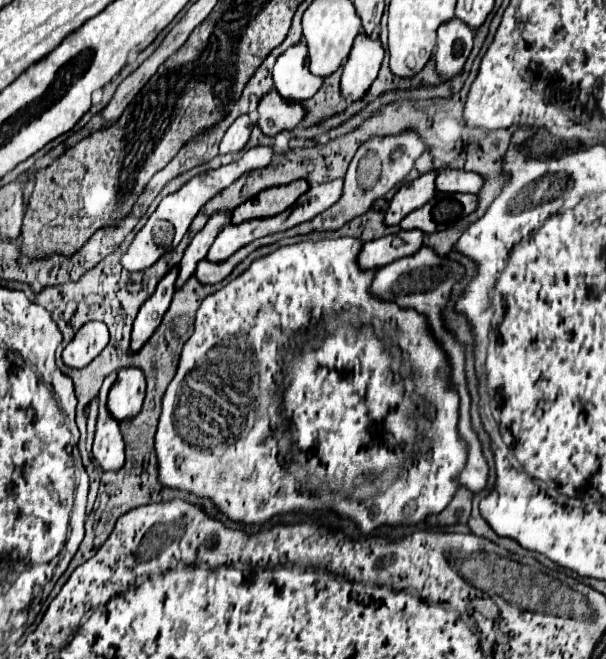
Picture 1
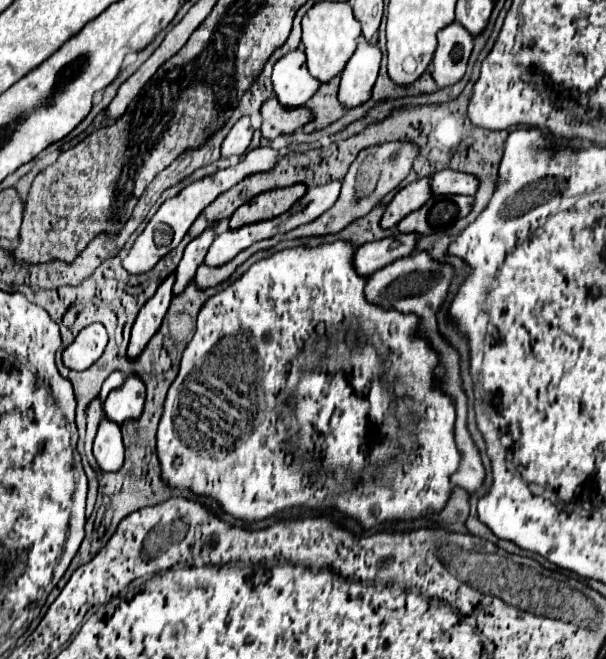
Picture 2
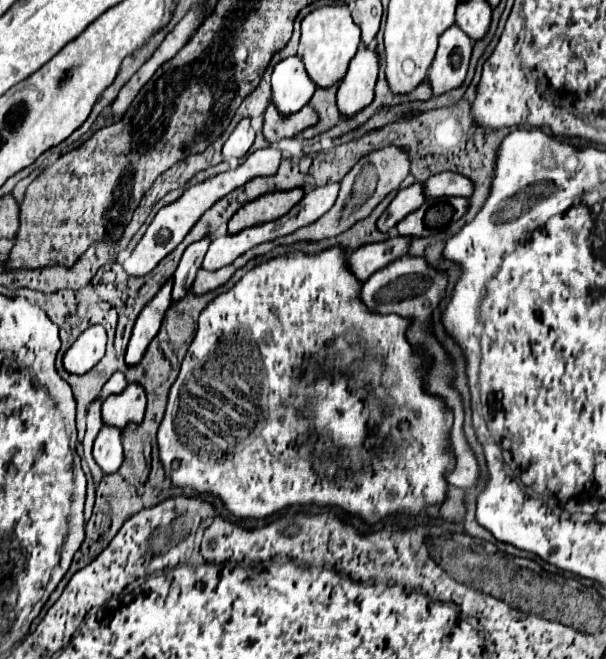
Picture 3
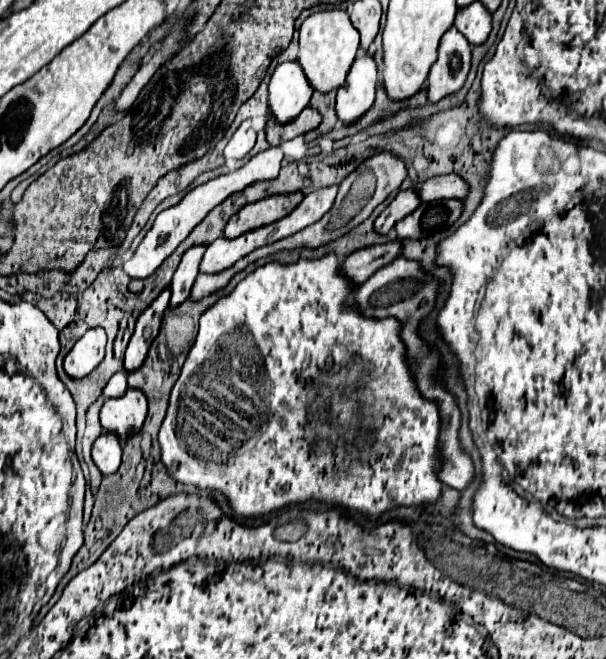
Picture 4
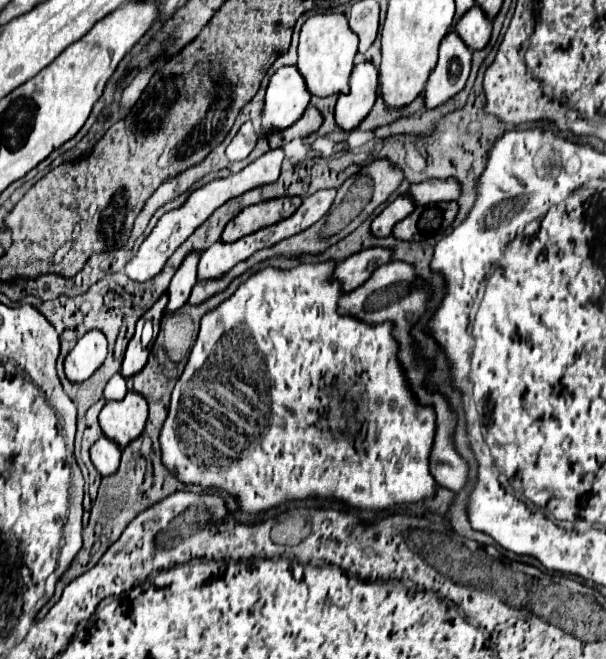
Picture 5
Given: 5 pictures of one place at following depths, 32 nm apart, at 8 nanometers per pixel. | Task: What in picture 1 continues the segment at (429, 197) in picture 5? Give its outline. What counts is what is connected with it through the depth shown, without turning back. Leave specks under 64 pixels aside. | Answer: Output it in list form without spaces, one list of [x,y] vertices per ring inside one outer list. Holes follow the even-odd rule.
[[[440,170],[436,176],[436,190],[438,192],[460,192],[460,194],[476,194],[480,190],[480,176],[474,172],[460,172],[460,170]]]

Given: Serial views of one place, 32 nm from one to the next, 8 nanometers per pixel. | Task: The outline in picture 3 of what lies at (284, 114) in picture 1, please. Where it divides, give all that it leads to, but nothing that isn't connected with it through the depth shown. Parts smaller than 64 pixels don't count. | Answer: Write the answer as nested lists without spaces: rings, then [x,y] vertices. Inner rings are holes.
[[[268,104],[264,118],[266,118],[264,136],[266,136],[266,140],[270,144],[274,144],[274,142],[278,142],[282,138],[292,138],[292,136],[300,134],[302,130],[306,130],[306,128],[310,128],[310,126],[314,126],[318,122],[318,114],[310,106],[304,106],[300,112],[282,118],[276,112],[276,108],[272,104]]]

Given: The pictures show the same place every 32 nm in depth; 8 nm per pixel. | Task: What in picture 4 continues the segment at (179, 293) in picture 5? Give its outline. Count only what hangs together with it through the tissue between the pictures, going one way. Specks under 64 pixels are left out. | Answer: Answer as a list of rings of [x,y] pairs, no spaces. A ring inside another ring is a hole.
[[[198,246],[198,248],[190,248],[184,254],[184,258],[182,258],[174,278],[172,278],[172,284],[170,284],[170,294],[172,296],[170,296],[170,306],[168,308],[180,306],[190,296],[190,288],[192,288],[196,276],[198,276],[198,264],[202,260],[204,250],[206,250],[206,246],[202,246],[202,248]]]

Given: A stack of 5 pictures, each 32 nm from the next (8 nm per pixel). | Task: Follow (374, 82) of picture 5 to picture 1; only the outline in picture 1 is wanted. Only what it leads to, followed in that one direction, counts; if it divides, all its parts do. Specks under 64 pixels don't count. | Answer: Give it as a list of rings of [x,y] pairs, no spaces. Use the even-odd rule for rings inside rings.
[[[364,32],[356,38],[352,56],[346,60],[342,70],[340,94],[348,102],[358,102],[366,96],[368,88],[378,76],[384,58],[384,48],[378,38],[370,38]]]

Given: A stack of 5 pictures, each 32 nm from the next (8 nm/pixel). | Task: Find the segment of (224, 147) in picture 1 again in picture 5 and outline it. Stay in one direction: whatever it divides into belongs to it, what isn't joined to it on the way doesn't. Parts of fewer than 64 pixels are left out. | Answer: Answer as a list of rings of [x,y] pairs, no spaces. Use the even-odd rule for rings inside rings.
[[[244,122],[242,128],[238,130],[238,134],[234,136],[234,140],[230,142],[230,146],[226,148],[226,156],[230,162],[236,162],[236,160],[244,160],[248,158],[248,154],[254,150],[256,146],[256,140],[258,140],[258,134],[254,132],[252,128],[252,122]]]

